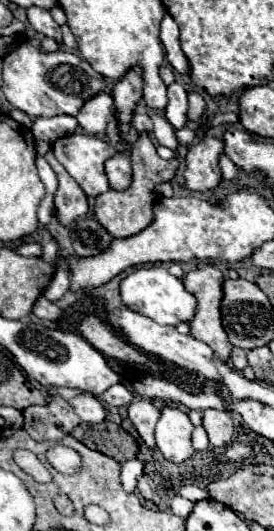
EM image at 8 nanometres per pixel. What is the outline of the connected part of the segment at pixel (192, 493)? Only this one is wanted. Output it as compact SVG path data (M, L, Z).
M186 484L178 489L178 494L186 499L196 503L200 500L209 498L209 494L206 489L202 489L193 484Z

